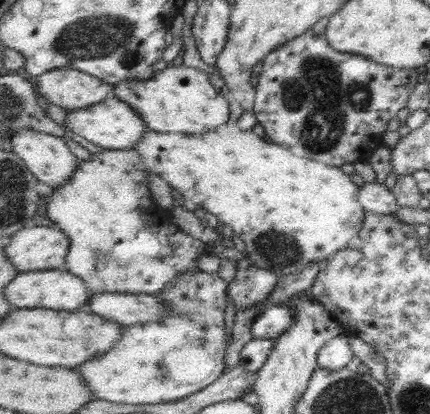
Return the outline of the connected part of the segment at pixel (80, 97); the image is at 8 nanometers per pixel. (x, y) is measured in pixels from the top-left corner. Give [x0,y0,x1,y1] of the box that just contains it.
[36,68,115,112]

